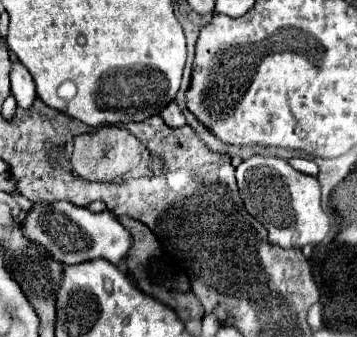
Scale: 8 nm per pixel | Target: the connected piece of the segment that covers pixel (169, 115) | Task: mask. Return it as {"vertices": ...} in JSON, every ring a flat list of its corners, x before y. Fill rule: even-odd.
{"vertices":[[175,102,167,104,165,110,163,110,159,116,161,116,163,122,167,122,167,126,171,126,171,128,179,128,179,126,185,124,185,118,183,118,183,114,179,112,179,108,177,108]]}

